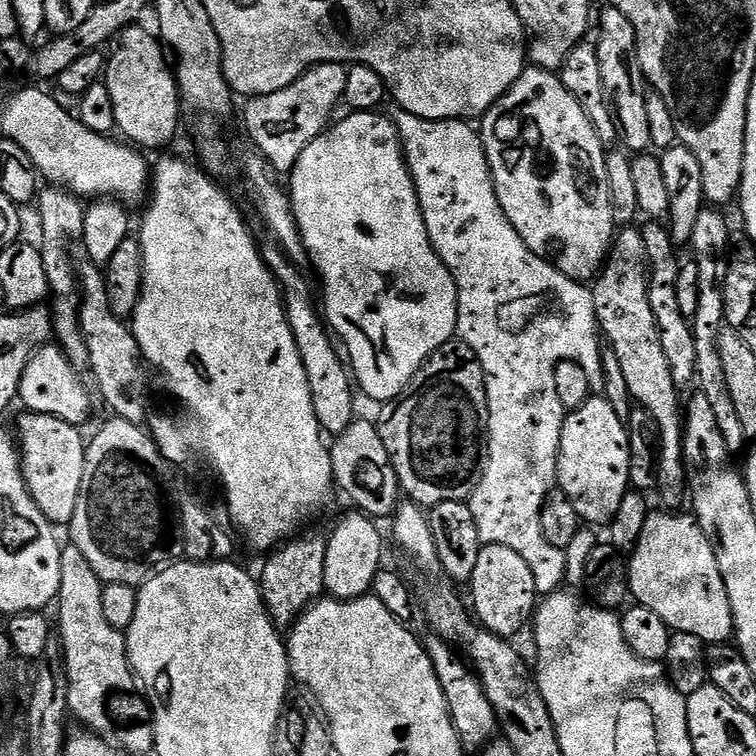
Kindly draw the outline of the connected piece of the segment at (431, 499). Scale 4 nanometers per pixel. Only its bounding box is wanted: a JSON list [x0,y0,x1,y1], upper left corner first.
[375,338,488,508]

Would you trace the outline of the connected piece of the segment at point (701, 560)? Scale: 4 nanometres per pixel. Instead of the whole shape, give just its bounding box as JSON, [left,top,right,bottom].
[627,510,734,646]

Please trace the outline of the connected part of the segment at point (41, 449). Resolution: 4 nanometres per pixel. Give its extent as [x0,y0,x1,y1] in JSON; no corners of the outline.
[14,411,85,526]

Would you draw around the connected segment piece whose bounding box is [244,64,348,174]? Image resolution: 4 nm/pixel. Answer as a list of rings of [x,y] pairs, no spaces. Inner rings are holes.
[[[315,64],[294,82],[290,82],[290,86],[286,86],[282,90],[274,90],[274,94],[251,97],[245,103],[248,105],[244,108],[244,128],[248,131],[249,138],[256,143],[253,144],[255,151],[265,156],[272,163],[276,172],[291,173],[304,147],[310,142],[314,142],[314,138],[321,136],[324,129],[329,127],[336,103],[339,105],[344,99],[347,73],[348,68],[343,64]]]

